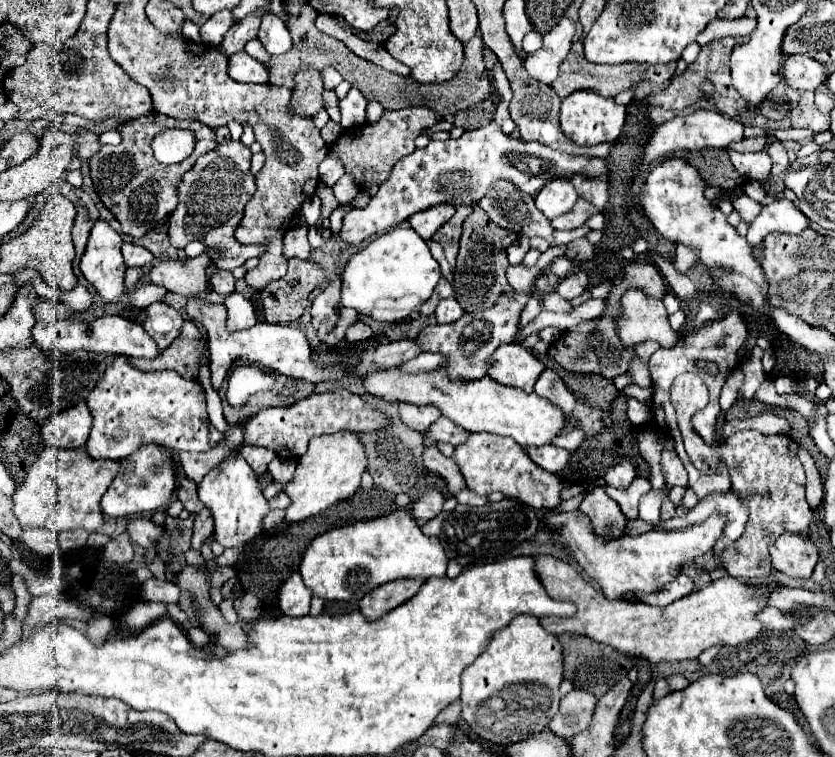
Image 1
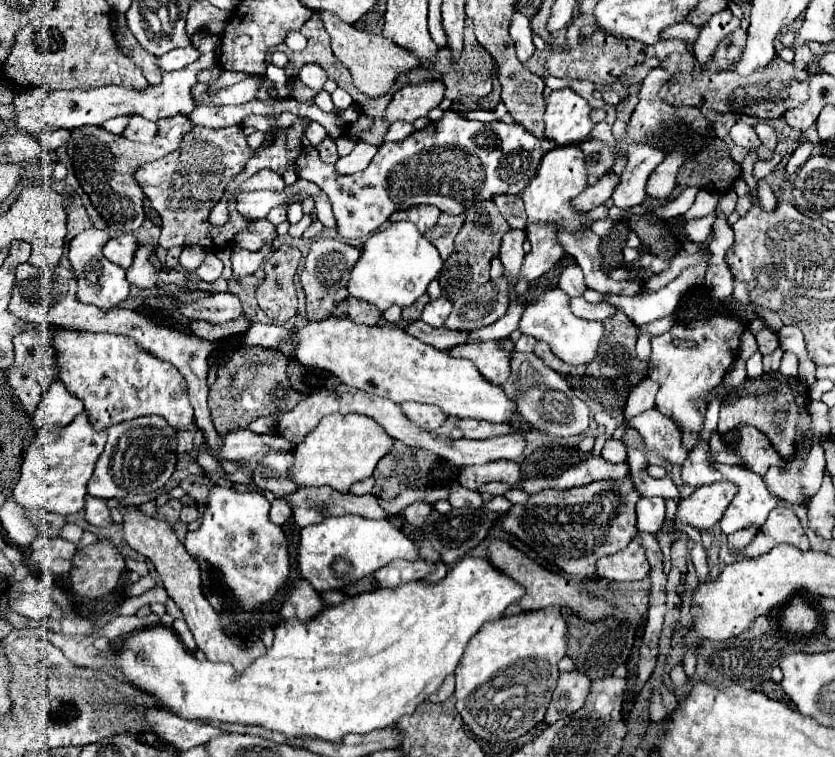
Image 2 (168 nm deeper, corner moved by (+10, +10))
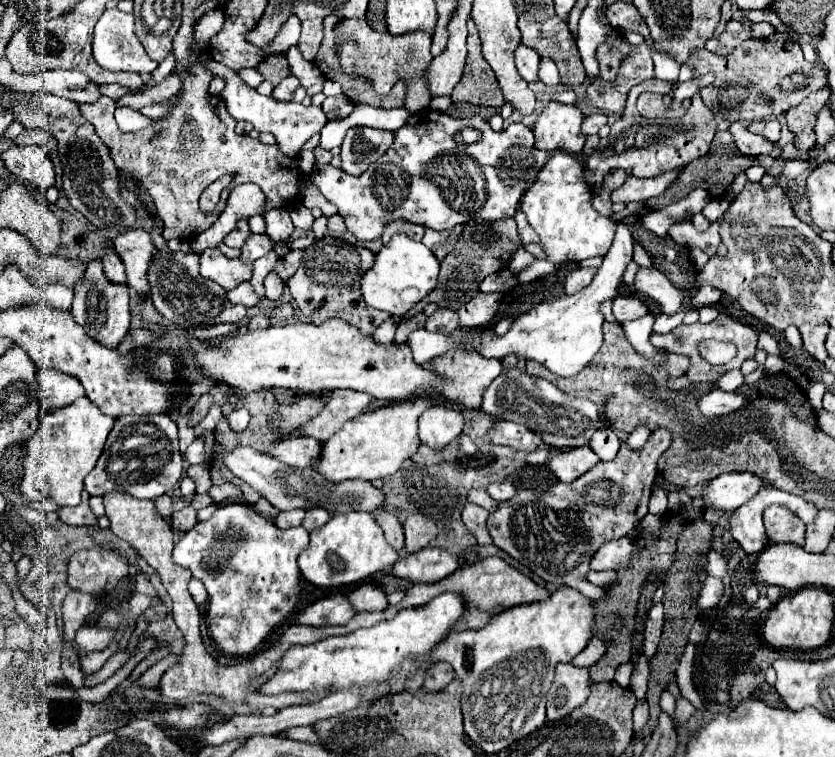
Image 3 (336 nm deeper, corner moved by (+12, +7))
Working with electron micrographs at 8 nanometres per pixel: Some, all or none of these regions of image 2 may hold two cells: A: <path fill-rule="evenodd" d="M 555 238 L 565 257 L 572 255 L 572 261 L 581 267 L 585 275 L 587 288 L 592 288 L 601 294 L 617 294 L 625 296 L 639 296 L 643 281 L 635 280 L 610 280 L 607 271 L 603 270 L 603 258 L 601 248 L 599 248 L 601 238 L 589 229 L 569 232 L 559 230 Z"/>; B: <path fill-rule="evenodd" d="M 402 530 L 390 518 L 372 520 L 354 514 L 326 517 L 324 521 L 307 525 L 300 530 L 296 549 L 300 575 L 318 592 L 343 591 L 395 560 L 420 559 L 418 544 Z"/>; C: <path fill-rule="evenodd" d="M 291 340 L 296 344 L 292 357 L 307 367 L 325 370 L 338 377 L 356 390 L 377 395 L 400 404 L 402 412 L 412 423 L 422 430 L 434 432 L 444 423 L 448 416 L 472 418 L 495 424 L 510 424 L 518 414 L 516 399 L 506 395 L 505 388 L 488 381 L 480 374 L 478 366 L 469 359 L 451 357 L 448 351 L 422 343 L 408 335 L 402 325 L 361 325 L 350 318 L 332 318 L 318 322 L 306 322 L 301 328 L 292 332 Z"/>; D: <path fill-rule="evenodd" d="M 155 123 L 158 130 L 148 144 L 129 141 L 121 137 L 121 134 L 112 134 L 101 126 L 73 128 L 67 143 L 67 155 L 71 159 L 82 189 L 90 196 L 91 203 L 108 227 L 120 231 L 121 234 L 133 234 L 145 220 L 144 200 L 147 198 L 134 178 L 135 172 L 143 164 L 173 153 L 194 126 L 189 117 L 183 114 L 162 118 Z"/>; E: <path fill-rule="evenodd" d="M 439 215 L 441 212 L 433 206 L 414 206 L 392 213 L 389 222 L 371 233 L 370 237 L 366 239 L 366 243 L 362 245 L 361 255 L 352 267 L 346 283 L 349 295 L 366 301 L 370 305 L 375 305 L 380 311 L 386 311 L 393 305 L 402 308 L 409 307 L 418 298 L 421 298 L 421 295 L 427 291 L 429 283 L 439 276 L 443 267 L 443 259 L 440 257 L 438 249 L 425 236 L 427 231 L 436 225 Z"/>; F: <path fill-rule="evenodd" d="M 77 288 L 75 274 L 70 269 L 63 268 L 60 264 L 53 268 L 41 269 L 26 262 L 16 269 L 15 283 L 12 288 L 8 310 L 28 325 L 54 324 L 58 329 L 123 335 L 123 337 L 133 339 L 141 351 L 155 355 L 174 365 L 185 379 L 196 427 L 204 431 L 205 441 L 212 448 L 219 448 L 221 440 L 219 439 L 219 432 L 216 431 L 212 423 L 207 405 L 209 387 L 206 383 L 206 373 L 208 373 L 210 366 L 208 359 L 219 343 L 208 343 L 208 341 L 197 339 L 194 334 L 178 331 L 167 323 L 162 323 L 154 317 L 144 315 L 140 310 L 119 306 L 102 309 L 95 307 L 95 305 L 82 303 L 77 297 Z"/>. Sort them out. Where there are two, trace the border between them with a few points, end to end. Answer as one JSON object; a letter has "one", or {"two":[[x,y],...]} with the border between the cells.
{"A":"one","B":"one","C":{"two":[[400,404],[408,400],[435,404],[444,413],[449,415]]},"D":"one","E":{"two":[[389,222],[409,220],[424,234]]},"F":"one"}

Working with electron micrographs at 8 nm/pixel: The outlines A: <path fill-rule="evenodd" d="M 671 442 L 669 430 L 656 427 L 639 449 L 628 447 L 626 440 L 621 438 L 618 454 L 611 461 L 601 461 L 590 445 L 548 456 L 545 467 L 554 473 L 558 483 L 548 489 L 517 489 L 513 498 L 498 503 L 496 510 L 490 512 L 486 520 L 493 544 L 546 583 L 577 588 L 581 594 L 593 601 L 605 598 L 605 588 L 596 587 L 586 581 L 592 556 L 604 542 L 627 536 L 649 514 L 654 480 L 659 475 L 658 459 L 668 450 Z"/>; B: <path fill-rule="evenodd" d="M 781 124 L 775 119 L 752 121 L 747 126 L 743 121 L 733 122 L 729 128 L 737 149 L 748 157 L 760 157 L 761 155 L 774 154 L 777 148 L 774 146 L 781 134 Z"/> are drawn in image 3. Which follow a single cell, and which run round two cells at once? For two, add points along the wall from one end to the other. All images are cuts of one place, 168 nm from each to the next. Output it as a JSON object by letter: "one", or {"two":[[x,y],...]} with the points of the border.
{"A":{"two":[[600,461],[571,481],[558,481]]},"B":{"two":[[747,126],[753,133],[757,133],[774,143]]}}

